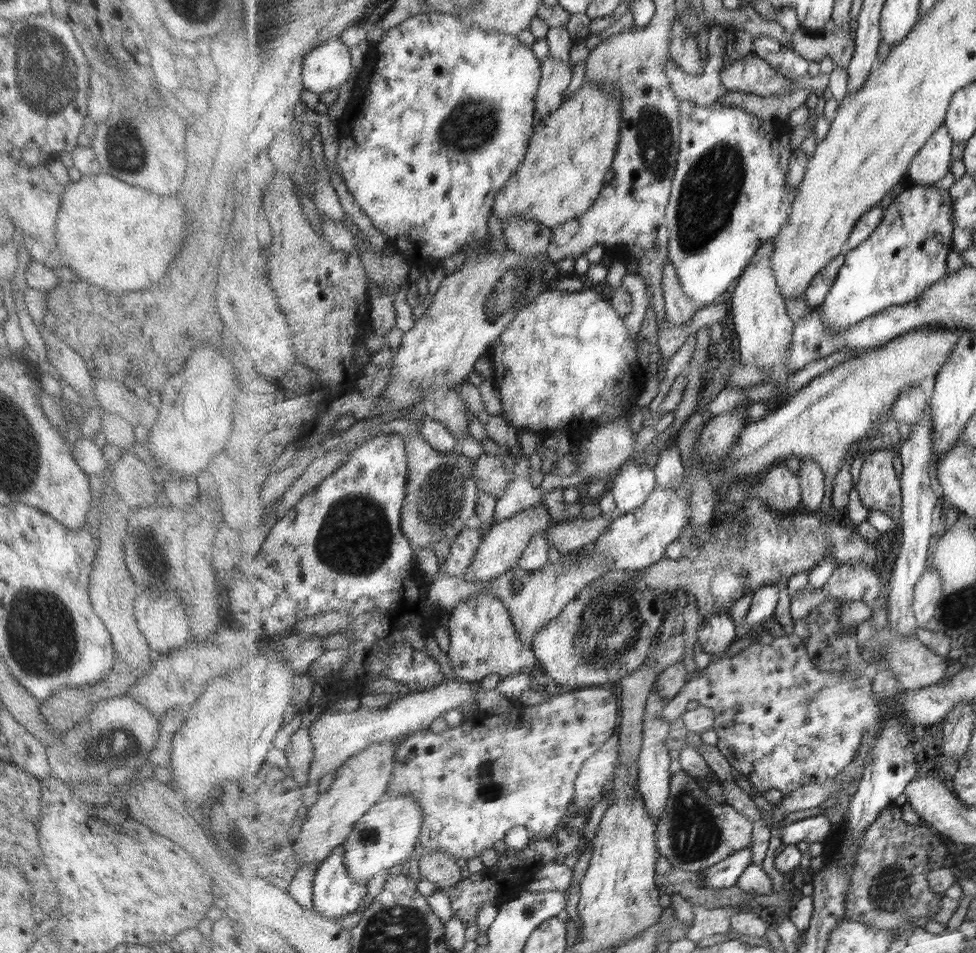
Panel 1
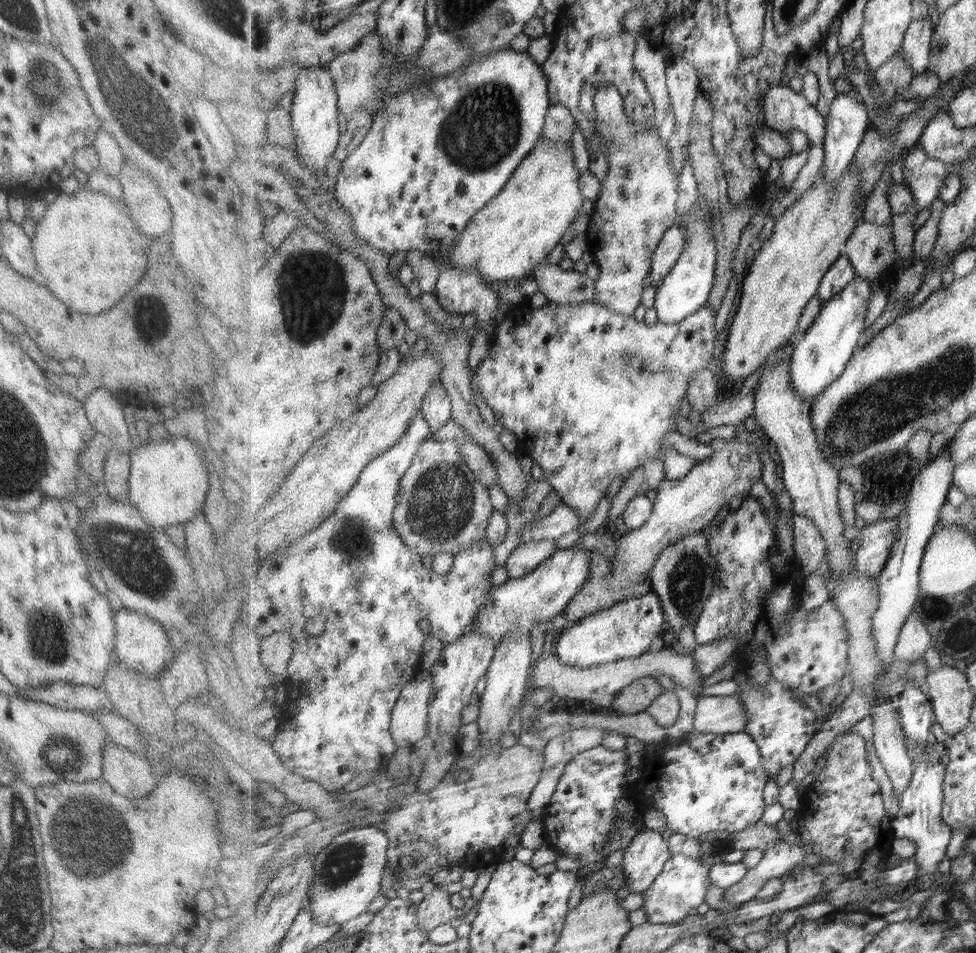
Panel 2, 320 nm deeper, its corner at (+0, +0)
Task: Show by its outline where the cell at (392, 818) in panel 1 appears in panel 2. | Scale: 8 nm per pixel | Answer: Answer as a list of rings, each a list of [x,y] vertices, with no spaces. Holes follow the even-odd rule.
[[[379,827],[351,829],[335,838],[318,855],[306,905],[315,922],[340,924],[350,922],[371,908],[371,902],[381,895],[383,872],[388,864],[391,840]]]

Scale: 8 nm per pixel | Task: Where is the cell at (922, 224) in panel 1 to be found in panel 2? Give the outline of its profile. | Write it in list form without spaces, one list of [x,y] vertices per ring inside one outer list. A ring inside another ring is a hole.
[[[855,277],[841,295],[824,302],[819,317],[806,334],[801,335],[794,346],[793,358],[790,362],[792,388],[798,396],[807,402],[813,402],[846,371],[846,366],[854,359],[859,350],[859,342],[863,338],[865,316],[871,300],[871,280]]]

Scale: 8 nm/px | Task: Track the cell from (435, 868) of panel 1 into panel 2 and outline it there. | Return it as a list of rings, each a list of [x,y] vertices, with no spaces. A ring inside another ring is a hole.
[[[437,888],[425,896],[418,906],[418,912],[418,926],[429,933],[457,918],[457,908],[451,906],[451,896],[447,894],[446,888]]]

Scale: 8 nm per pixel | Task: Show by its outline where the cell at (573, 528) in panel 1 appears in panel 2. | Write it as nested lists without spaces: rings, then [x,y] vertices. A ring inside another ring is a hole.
[[[546,538],[539,541],[521,543],[511,554],[505,566],[508,579],[521,578],[533,572],[539,565],[547,561],[555,552],[555,540]]]

